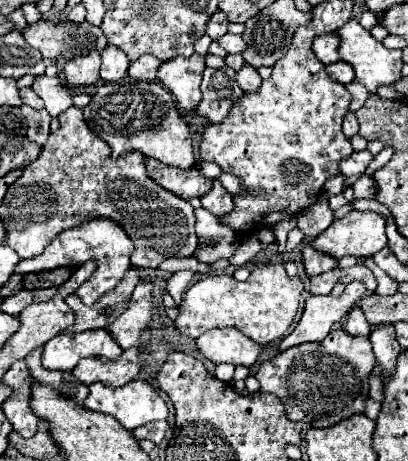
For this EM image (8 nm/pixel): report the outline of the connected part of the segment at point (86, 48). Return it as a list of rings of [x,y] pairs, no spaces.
[[[64,19],[64,21],[58,21],[58,23],[54,23],[54,21],[38,21],[38,23],[32,23],[32,25],[26,25],[24,31],[22,31],[22,37],[26,39],[26,43],[30,47],[34,47],[34,49],[38,49],[42,53],[46,63],[56,63],[56,65],[60,65],[64,61],[70,61],[74,57],[88,55],[94,49],[102,51],[108,45],[108,41],[106,41],[100,27],[94,27],[88,21],[74,23],[70,19]]]

